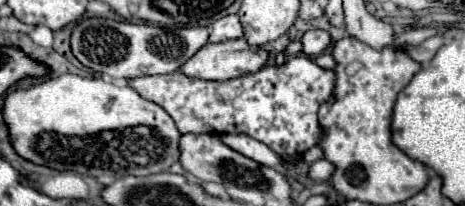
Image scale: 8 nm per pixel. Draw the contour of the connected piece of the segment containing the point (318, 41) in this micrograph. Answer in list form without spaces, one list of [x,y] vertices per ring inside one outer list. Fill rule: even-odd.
[[[308,30],[302,36],[302,44],[304,44],[304,54],[306,56],[318,56],[328,46],[332,46],[332,38],[326,30]]]

